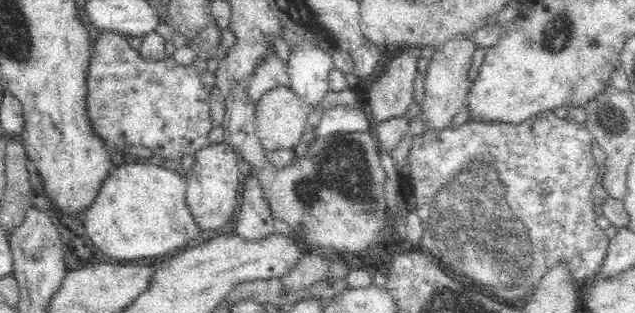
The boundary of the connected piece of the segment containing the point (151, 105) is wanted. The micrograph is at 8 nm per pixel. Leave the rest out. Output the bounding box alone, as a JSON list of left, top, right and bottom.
[85,29,214,162]

